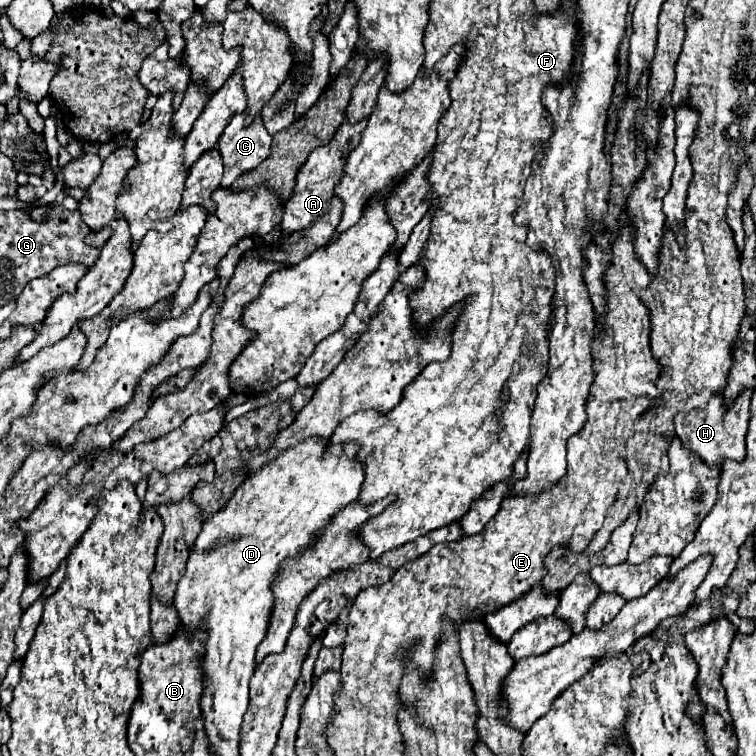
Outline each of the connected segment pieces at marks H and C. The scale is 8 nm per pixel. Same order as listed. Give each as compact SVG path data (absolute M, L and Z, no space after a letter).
M742 392L738 400L734 400L732 406L724 406L722 396L714 396L710 404L704 410L694 410L690 414L678 414L674 418L676 434L680 442L692 450L704 464L722 468L724 460L736 460L742 462L746 458L746 432L748 432L748 420L750 420L750 398L752 392Z
M248 112L234 116L218 140L218 150L226 162L222 186L230 186L240 174L254 170L272 152L272 136L264 128L262 116L252 116L250 124L246 118Z

